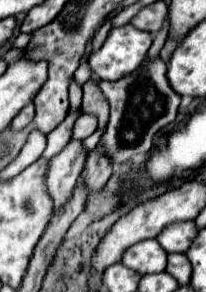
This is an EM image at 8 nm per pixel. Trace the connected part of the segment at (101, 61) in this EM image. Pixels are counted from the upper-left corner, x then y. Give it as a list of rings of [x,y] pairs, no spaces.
[[[129,23],[109,33],[103,47],[91,53],[89,65],[99,79],[123,79],[123,75],[131,75],[131,71],[135,71],[143,63],[151,43],[151,33],[139,31]]]

